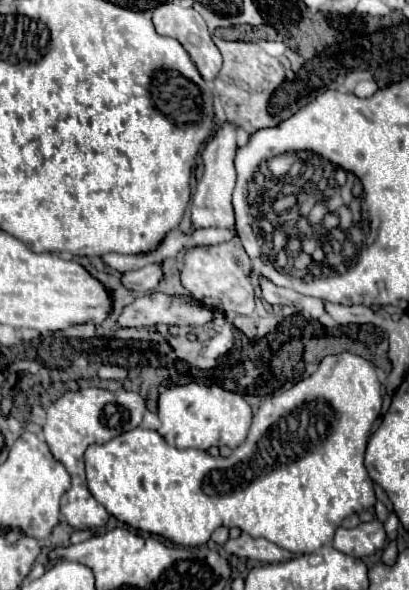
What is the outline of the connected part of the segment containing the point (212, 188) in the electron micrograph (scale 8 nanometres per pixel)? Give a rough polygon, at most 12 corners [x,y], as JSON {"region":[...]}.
{"region":[[236,126],[202,150],[194,228],[232,228]]}

